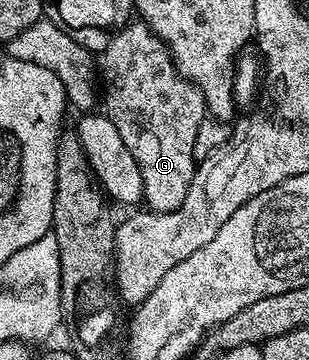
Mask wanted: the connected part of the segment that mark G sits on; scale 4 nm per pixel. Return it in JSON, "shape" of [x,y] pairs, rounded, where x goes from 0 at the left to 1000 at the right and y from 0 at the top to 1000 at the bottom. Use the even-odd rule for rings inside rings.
{"shape":[[[417,64],[366,89],[350,128],[317,158],[317,214],[330,228],[333,311],[382,353],[395,397],[408,397],[447,475],[460,481],[463,567],[495,592],[560,592],[589,575],[602,531],[634,483],[641,442],[628,431],[628,386],[641,386],[641,342],[667,322],[660,269],[647,247],[570,192],[540,125],[515,114],[463,64]]]}

